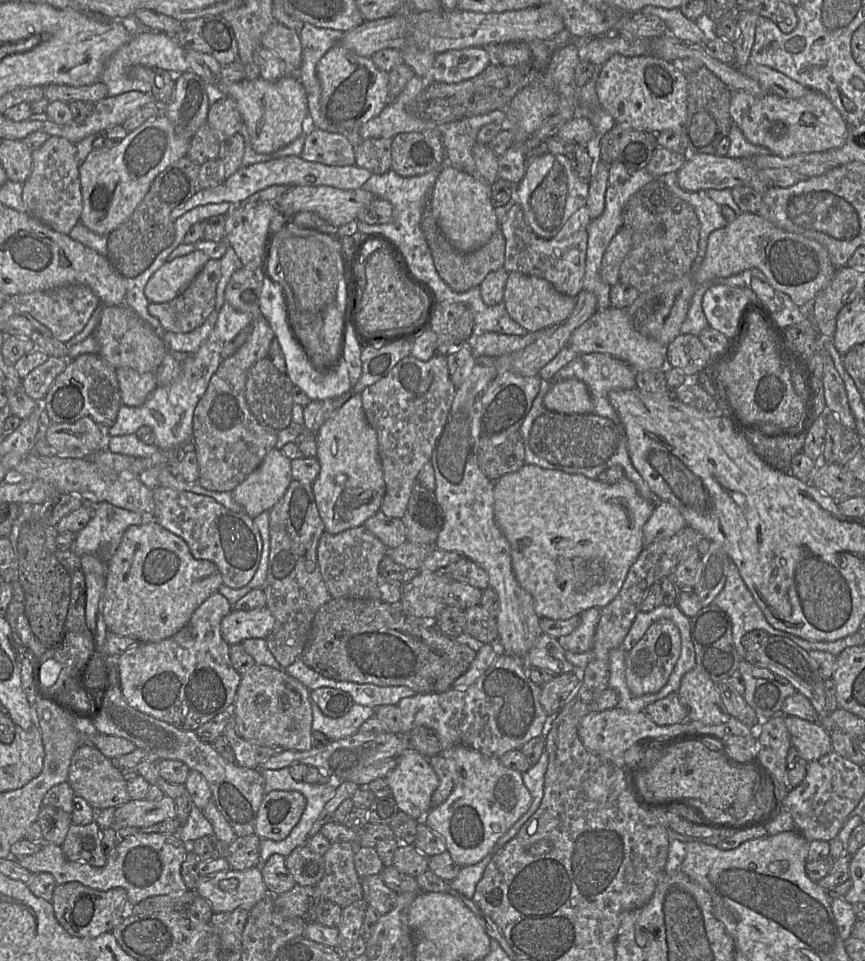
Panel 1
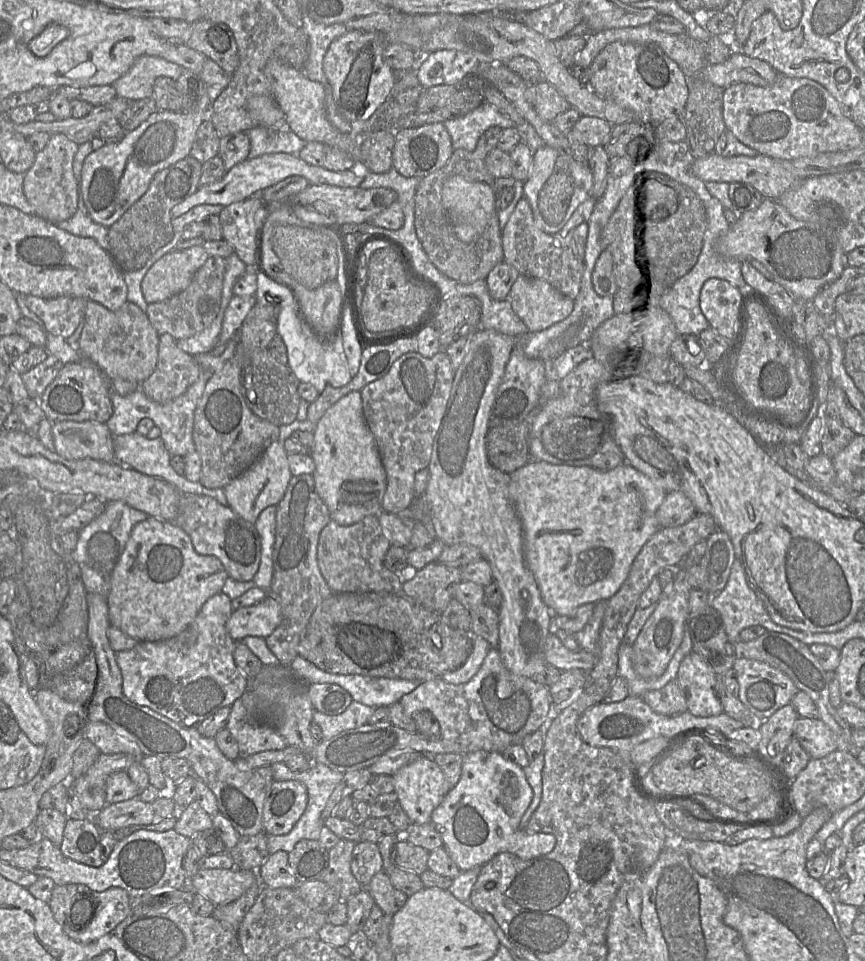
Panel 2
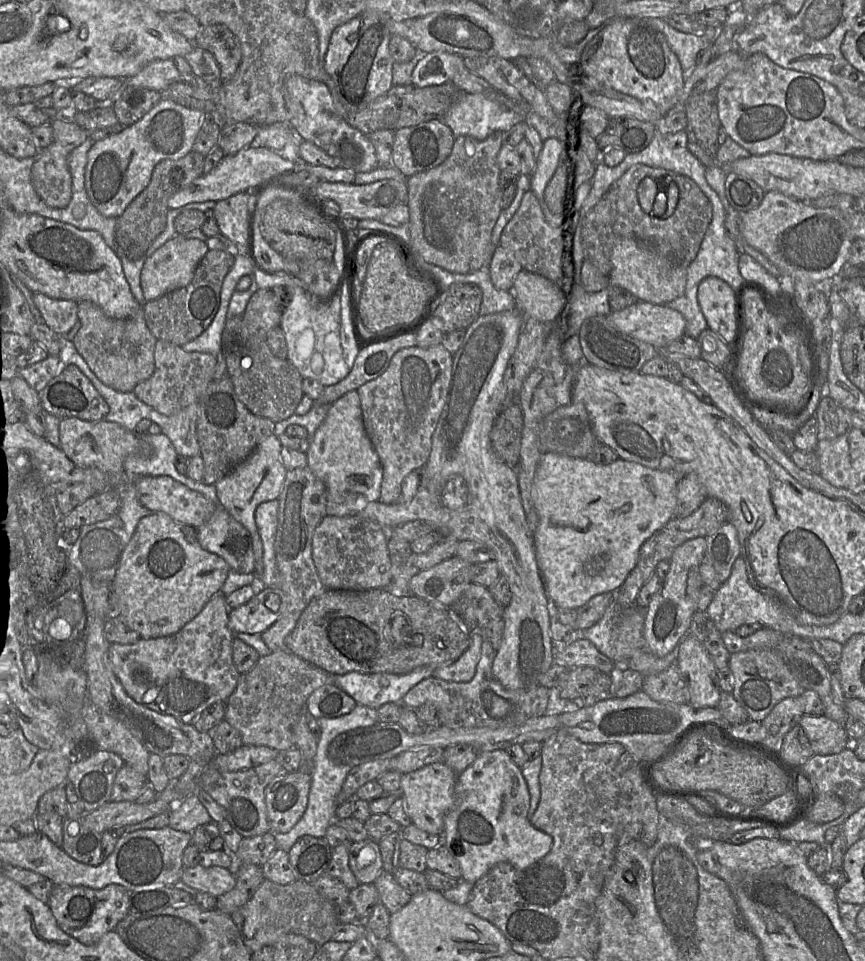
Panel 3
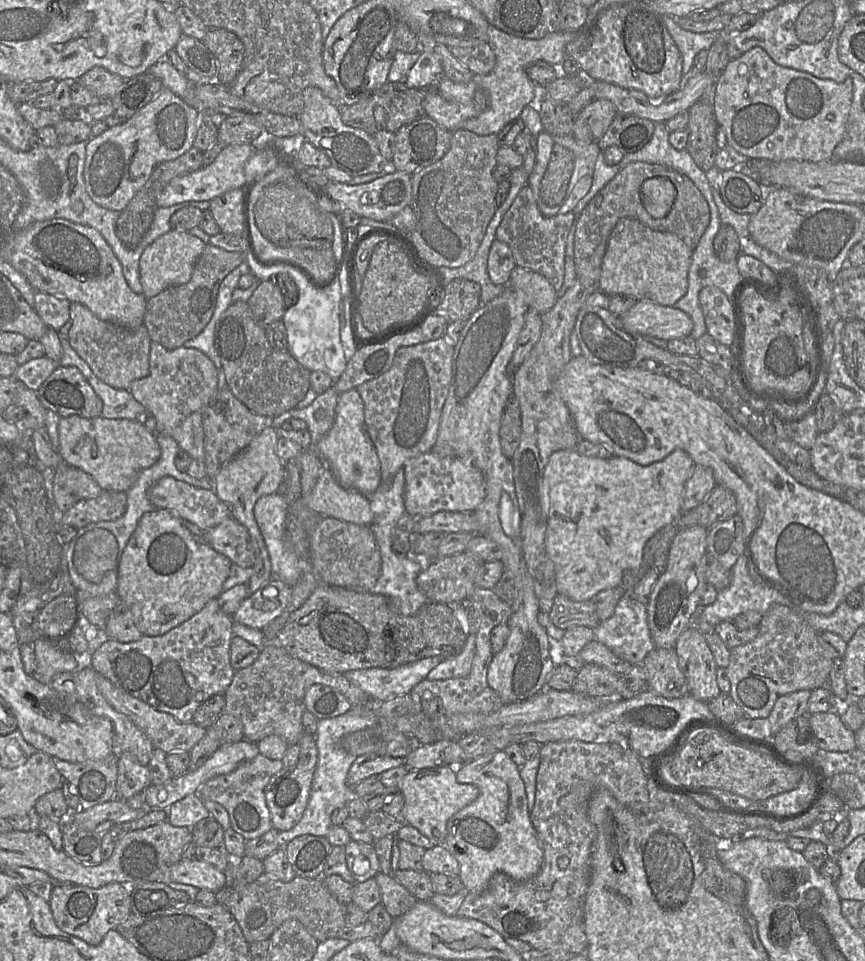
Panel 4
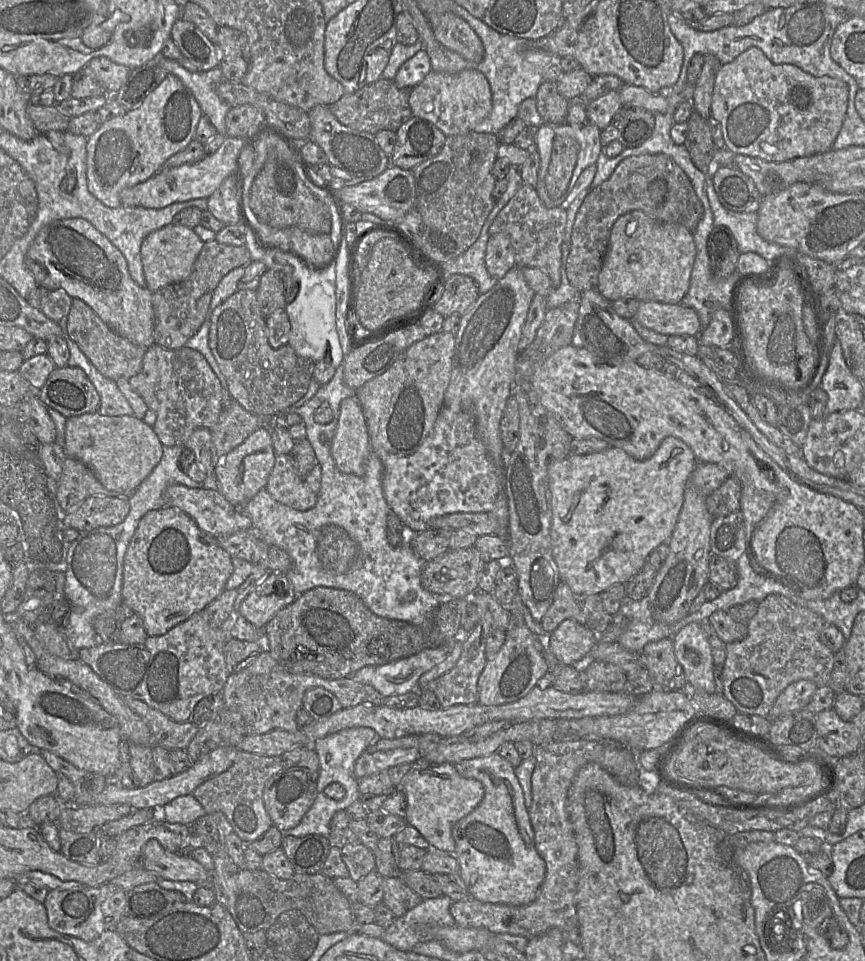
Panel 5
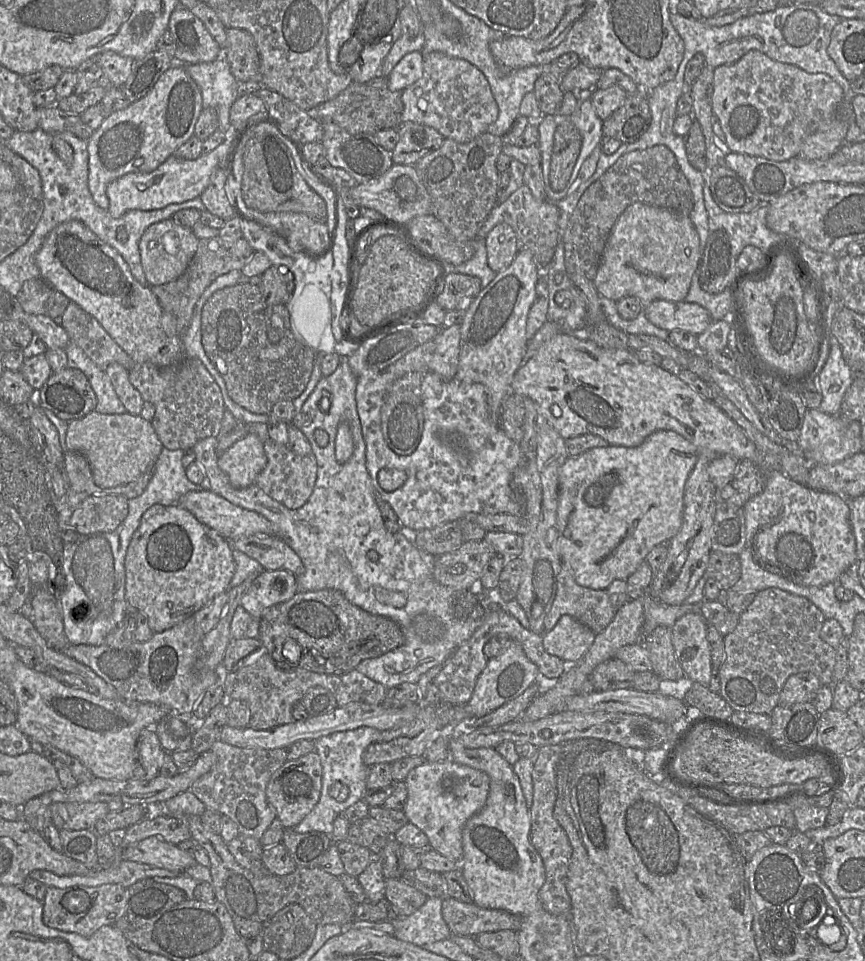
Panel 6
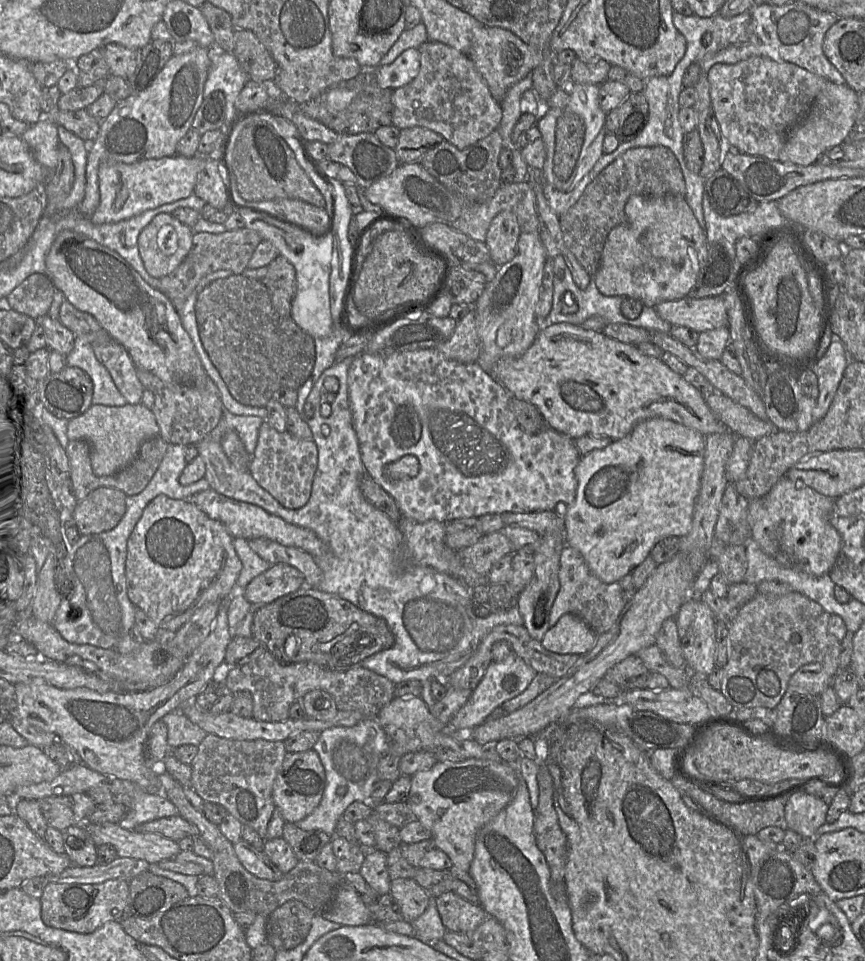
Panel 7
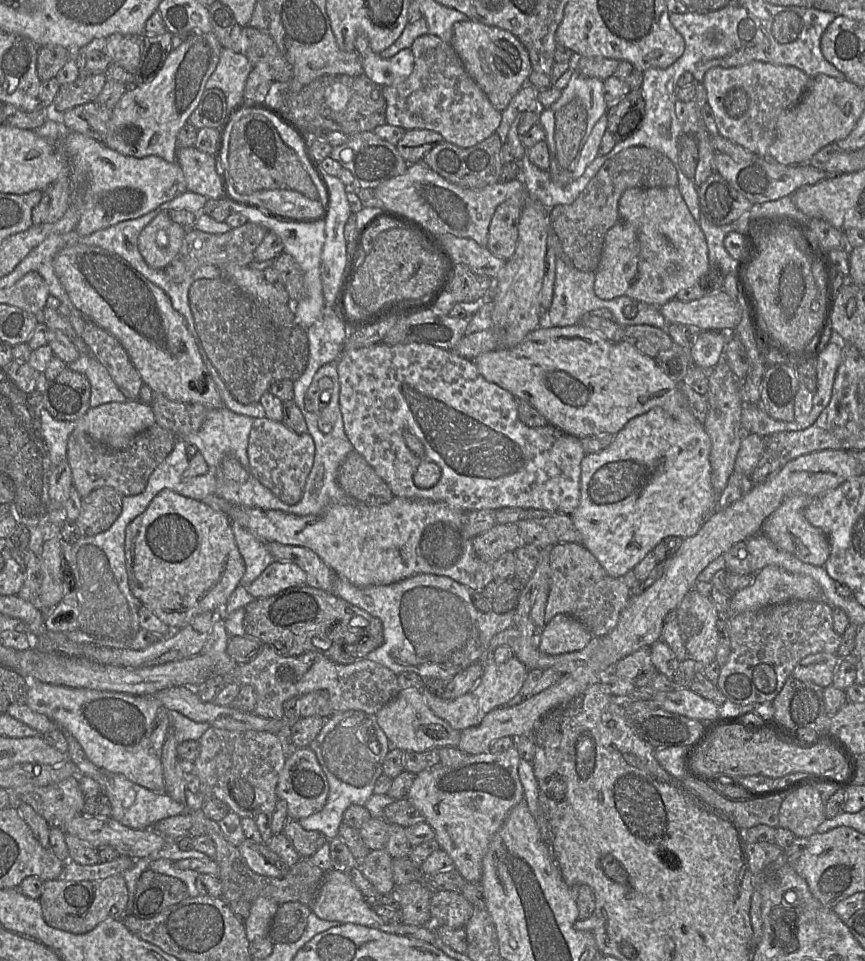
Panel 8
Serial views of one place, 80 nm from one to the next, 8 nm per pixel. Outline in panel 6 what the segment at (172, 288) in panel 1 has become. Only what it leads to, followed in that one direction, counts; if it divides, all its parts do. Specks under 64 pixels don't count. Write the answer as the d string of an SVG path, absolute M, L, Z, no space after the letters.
M171 218L150 225L139 241L141 264L148 283L158 286L179 278L195 255L198 242L192 229L176 224Z

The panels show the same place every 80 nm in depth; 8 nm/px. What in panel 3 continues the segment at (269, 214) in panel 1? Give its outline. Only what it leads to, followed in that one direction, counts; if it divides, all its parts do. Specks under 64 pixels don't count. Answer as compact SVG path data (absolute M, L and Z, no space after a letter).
M246 191L217 201L213 209L220 233L243 249L250 260L250 229L256 212L255 204L255 192Z

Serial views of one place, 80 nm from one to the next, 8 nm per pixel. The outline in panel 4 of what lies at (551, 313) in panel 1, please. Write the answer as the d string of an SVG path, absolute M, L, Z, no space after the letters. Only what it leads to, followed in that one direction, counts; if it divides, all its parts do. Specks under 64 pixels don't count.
M517 266L511 271L509 283L528 308L544 314L557 302L557 291L543 275Z

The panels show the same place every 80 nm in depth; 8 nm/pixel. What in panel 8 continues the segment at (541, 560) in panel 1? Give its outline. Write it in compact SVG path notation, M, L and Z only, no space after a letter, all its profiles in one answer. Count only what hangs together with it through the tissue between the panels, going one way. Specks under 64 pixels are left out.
M655 407L645 414L632 418L615 435L614 440L604 449L584 456L581 462L580 501L577 508L570 514L575 527L581 533L581 544L592 553L605 571L614 578L624 576L628 571L643 560L643 558L668 536L682 539L692 537L698 533L704 522L715 513L717 499L711 484L710 451L712 443L704 424L696 420L693 423L681 423L660 407Z

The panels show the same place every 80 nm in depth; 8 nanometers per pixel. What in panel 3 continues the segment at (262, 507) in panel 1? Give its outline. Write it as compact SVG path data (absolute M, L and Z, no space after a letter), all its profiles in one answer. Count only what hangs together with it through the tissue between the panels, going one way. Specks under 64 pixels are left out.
M273 434L265 438L254 451L228 475L220 479L216 484L218 505L223 507L250 533L255 557L255 574L260 577L263 574L263 544L255 521L255 510L263 502L278 499L287 470L281 461L282 444Z

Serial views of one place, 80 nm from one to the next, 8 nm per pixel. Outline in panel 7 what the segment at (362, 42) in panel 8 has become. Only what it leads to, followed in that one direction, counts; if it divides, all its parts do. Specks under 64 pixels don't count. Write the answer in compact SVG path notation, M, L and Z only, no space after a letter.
M410 48L401 53L394 62L373 70L381 88L395 90L410 83L419 73L418 49Z

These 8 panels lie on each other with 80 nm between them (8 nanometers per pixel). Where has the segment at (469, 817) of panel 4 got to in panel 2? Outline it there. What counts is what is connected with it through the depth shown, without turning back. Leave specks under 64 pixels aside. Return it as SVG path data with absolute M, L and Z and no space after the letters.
M473 751L463 754L462 772L458 783L453 789L451 789L444 797L443 801L438 807L434 809L431 815L431 824L440 834L443 841L443 848L447 851L451 859L455 862L460 871L467 871L474 867L482 867L488 861L490 861L495 855L501 852L510 852L518 856L522 860L530 860L540 856L543 856L551 852L556 843L554 835L549 833L528 833L525 830L519 829L519 824L525 811L528 809L533 798L533 791L528 781L526 780L523 768L515 764L514 762L508 761L499 752L486 752L486 751Z

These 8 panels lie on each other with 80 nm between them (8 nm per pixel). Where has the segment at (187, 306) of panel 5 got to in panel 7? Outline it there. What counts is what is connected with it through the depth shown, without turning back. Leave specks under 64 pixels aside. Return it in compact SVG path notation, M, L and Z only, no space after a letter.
M246 227L220 234L194 233L192 248L188 255L172 273L160 279L158 290L169 299L178 311L183 307L199 282L207 275L219 270L229 270L233 274L240 275L247 268L252 254L261 240L257 232Z

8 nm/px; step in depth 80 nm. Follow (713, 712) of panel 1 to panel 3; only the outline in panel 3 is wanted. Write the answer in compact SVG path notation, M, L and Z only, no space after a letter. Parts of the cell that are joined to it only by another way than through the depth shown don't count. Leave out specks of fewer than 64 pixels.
M687 634L680 642L677 666L688 685L688 703L695 709L717 708L721 692L718 670L696 638Z

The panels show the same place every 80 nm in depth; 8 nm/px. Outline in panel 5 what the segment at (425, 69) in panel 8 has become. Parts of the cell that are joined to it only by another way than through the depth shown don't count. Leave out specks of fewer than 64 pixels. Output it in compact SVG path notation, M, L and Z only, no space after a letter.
M476 69L449 74L431 70L410 91L412 116L428 121L446 136L473 131L492 111L492 94L486 77Z

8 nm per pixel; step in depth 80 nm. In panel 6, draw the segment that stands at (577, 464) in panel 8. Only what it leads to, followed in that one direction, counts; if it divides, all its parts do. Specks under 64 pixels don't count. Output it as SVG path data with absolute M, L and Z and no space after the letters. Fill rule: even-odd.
M385 371L364 373L357 378L355 400L362 436L366 445L366 468L378 498L386 501L396 513L402 527L418 532L464 518L468 513L496 514L514 512L510 480L521 460L520 444L510 439L490 413L483 384L467 383L456 378L443 380L433 372L425 373L421 382L424 425L420 442L414 452L400 455L386 444L381 431L381 408L391 387L391 375ZM383 468L403 470L407 479L394 491L383 489L378 473Z

